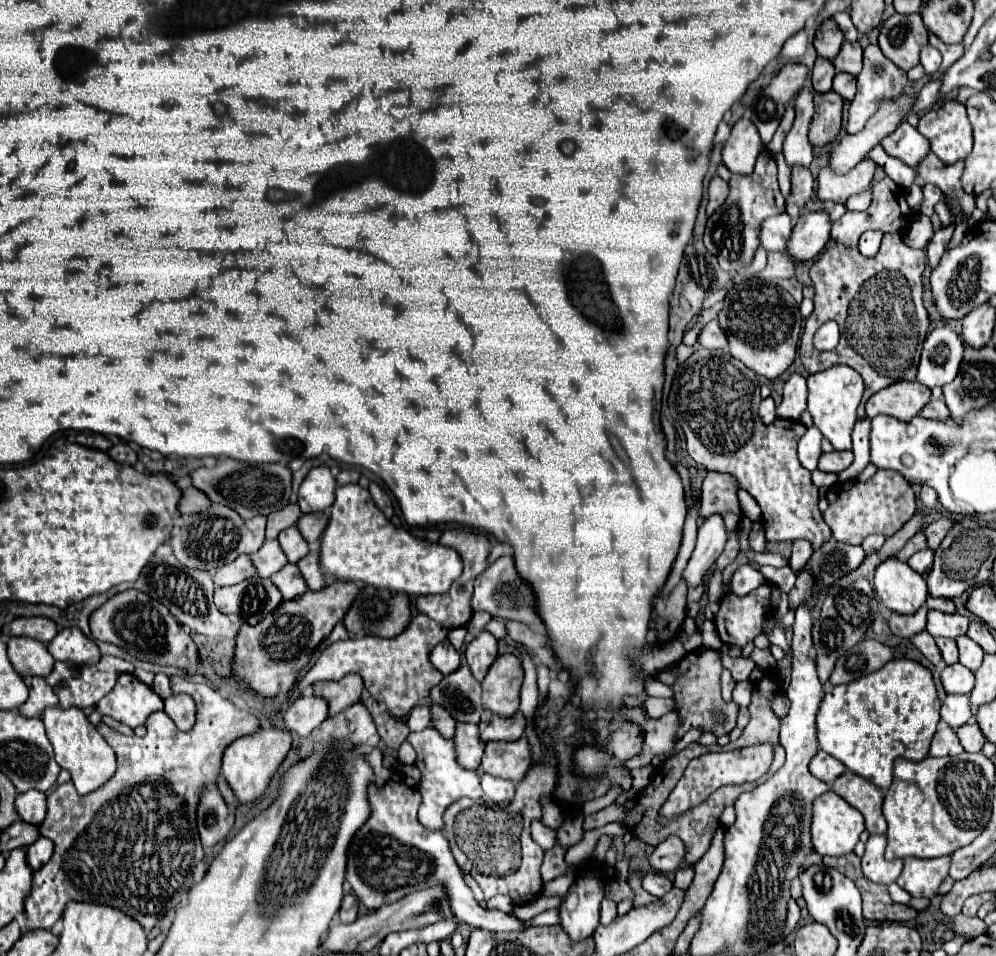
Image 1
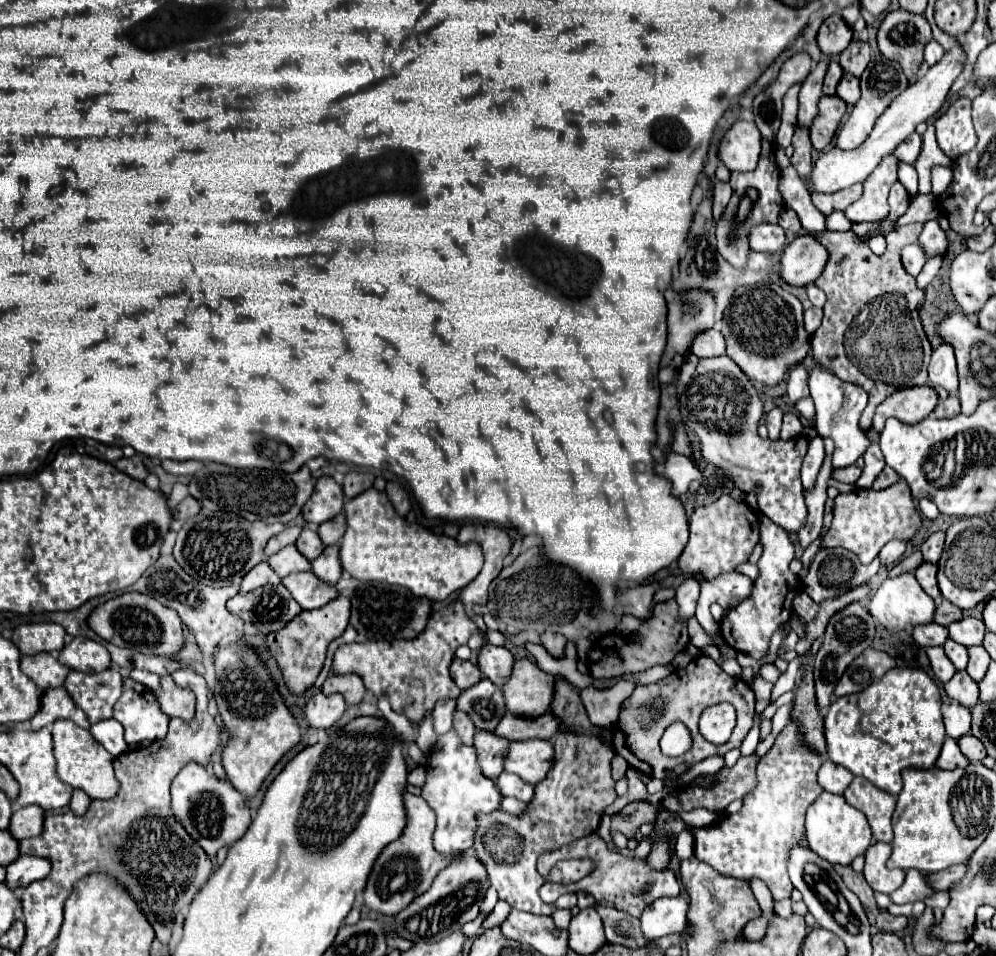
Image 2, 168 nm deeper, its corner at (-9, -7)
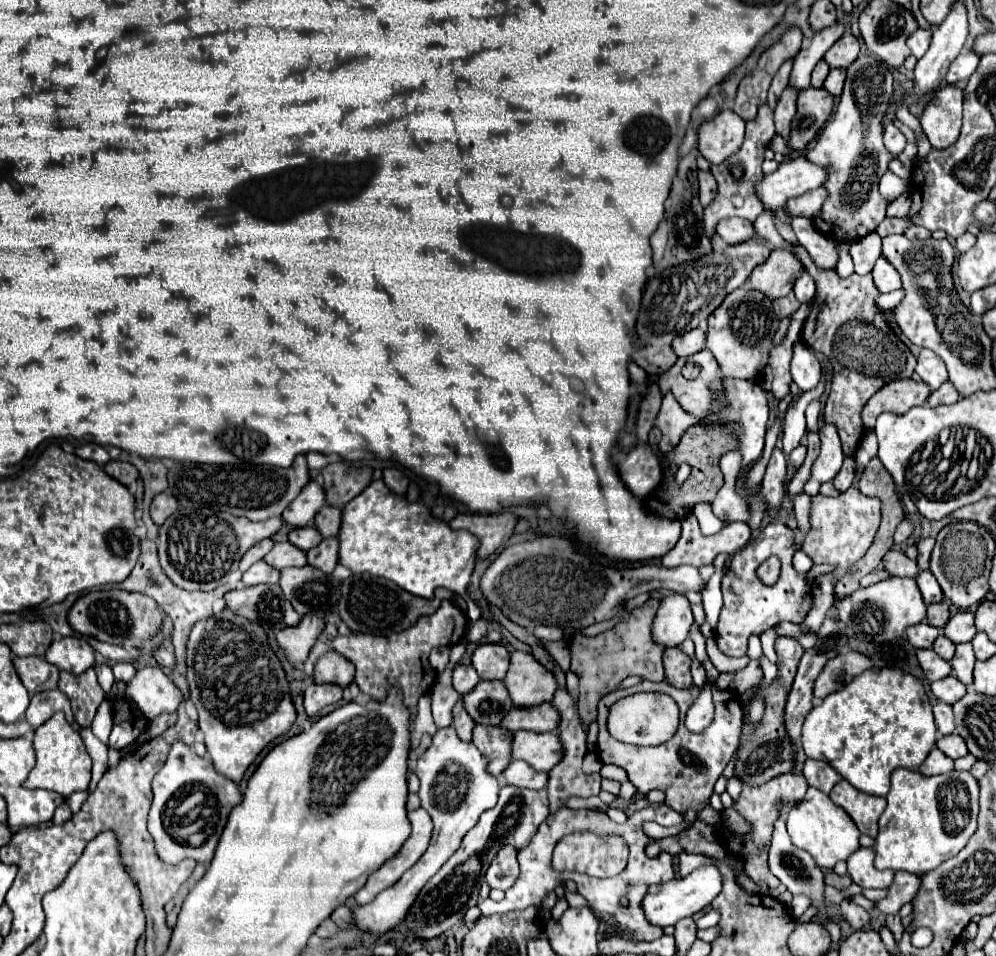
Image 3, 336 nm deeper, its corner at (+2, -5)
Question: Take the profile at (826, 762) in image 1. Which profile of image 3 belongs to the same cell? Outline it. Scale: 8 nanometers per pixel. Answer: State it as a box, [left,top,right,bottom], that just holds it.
[804,760,842,794]

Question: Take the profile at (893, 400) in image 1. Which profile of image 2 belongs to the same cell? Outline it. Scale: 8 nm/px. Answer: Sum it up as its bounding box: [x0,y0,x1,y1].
[873,384,937,432]

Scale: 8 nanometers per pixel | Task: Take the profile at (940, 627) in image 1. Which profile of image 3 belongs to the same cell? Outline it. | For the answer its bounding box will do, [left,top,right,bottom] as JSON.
[942,610,976,644]

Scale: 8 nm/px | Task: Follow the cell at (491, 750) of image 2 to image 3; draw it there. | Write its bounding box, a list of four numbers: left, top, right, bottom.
[474,726,512,776]

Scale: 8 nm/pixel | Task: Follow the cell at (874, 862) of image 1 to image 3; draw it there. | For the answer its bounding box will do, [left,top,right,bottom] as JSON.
[848,848,892,888]

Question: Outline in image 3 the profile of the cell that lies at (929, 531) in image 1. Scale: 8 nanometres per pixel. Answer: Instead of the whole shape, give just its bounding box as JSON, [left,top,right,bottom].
[918,538,934,570]

